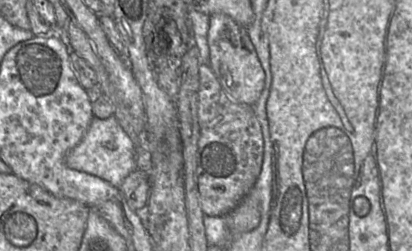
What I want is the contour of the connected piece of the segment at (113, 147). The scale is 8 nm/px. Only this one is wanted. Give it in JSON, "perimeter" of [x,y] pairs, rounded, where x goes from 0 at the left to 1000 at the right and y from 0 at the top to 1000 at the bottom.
{"perimeter":[[[277,462],[257,474],[228,466],[197,562],[160,614],[158,649],[172,673],[235,701],[289,745],[333,673],[328,570]]]}

